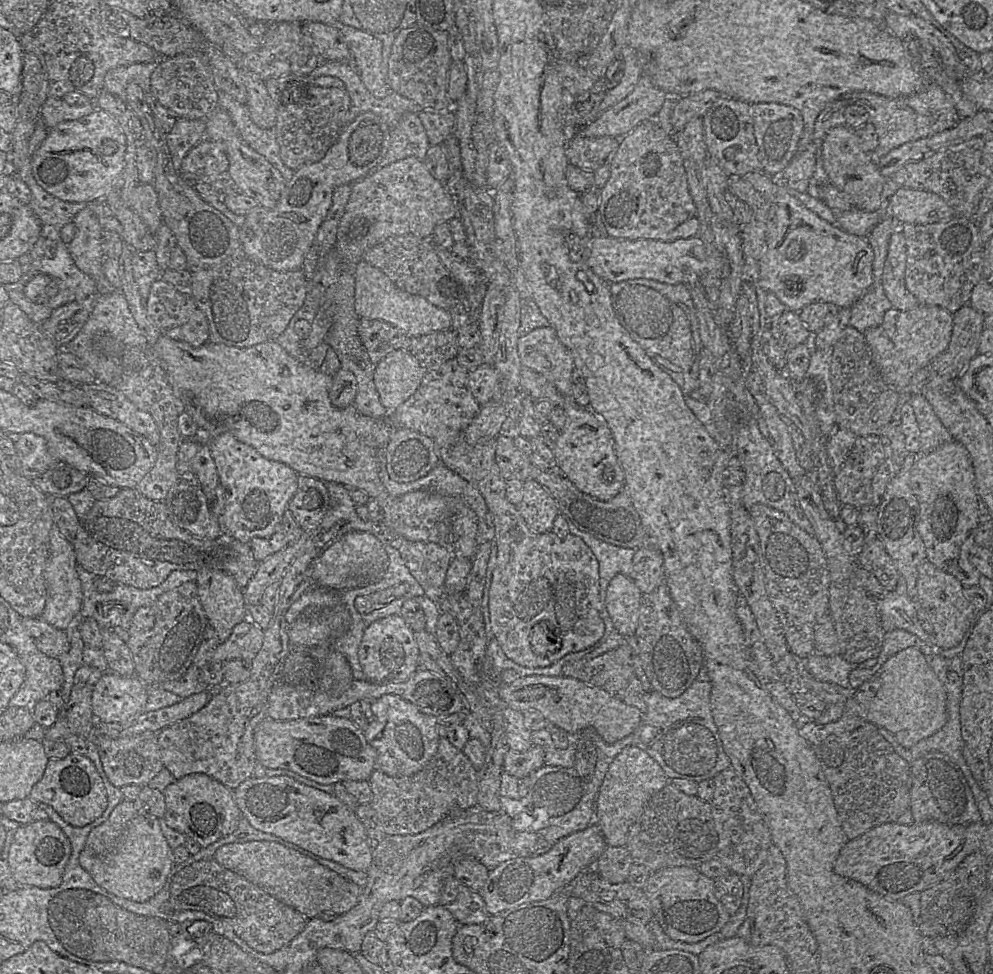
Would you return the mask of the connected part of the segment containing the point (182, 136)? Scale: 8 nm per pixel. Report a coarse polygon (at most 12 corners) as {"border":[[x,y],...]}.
{"border":[[175,117],[166,134],[174,170],[205,138],[205,119]]}

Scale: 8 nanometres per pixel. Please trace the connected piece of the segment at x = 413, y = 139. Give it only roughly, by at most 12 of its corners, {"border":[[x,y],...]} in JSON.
{"border":[[418,115],[391,128],[387,153],[368,175],[407,157],[423,162],[429,147]]}

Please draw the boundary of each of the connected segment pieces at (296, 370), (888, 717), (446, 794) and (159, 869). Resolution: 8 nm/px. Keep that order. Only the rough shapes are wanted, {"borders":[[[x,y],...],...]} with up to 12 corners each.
{"borders":[[[275,341],[151,348],[200,444],[390,495],[388,420]],[[919,649],[877,676],[868,723],[904,748],[945,725],[946,689]],[[441,737],[419,772],[375,769],[386,835],[416,835],[477,804],[477,771]],[[137,814],[117,848],[80,865],[105,891],[146,902],[173,853],[159,819]]]}

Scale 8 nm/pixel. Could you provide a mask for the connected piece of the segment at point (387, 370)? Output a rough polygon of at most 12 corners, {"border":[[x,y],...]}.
{"border":[[408,351],[389,353],[373,376],[381,404],[395,411],[425,374]]}

